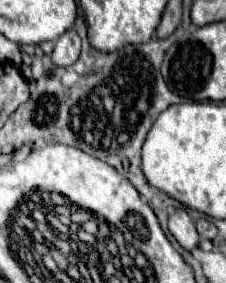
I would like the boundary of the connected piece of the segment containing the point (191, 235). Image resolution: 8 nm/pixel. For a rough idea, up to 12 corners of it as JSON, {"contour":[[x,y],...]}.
{"contour":[[185,209],[169,217],[169,231],[183,249],[199,247],[195,223]]}

